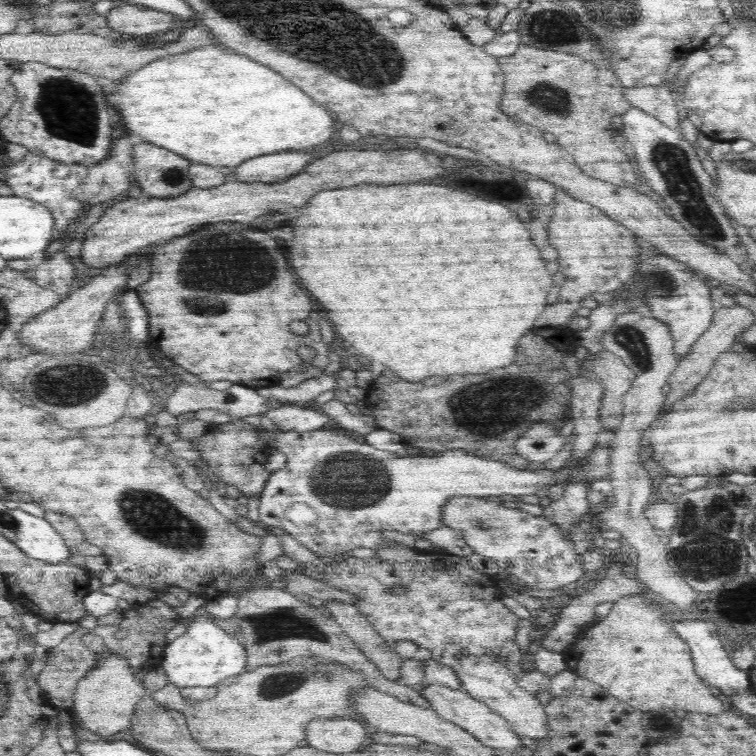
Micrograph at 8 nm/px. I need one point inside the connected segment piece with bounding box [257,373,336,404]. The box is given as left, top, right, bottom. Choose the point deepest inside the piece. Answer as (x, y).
(308, 390)

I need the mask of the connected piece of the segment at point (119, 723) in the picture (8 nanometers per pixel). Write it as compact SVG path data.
M92 633L84 634L82 640L90 648L90 651L98 655L99 659L94 668L91 668L77 682L70 711L76 713L76 717L80 719L80 725L84 729L98 733L100 737L107 737L127 730L131 726L136 703L140 702L144 696L150 695L151 691L146 689L143 681L134 675L134 671L130 669L130 665L124 657L106 650L99 636Z

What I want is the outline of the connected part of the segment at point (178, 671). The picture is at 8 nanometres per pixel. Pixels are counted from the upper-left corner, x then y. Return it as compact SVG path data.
M212 617L193 618L187 624L186 632L166 647L160 665L165 670L168 682L178 688L214 686L221 680L246 671L246 664L248 664L248 656L242 640L216 625Z

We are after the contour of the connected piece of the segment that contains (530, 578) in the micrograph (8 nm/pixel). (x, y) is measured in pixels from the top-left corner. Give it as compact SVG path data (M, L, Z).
M454 496L450 498L443 509L442 523L461 534L461 538L475 554L497 561L501 565L501 575L512 575L522 585L537 590L564 589L573 583L578 583L584 576L584 563L580 554L575 550L571 540L565 538L567 534L561 532L561 527L547 520L543 514L533 516L520 509L506 508L502 503L490 502L486 497Z

